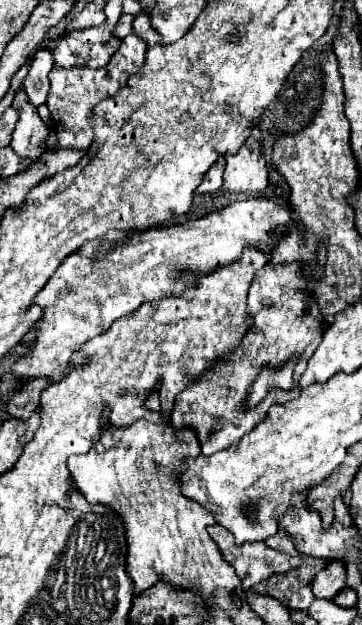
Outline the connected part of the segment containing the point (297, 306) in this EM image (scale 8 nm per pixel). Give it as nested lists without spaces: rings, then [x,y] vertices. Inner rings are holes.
[[[319,242],[315,258],[317,270],[309,270],[299,262],[267,262],[263,270],[257,270],[249,288],[249,304],[253,304],[255,308],[255,320],[243,336],[243,346],[235,350],[235,358],[231,358],[231,362],[219,362],[219,366],[215,366],[211,374],[203,374],[199,382],[191,382],[193,386],[187,386],[187,390],[183,390],[183,394],[175,400],[175,410],[171,412],[171,426],[183,428],[185,424],[189,424],[191,428],[195,428],[203,454],[215,454],[231,444],[237,444],[243,434],[253,428],[253,422],[259,422],[259,418],[263,418],[263,412],[259,410],[243,410],[243,402],[253,382],[257,380],[259,370],[265,364],[279,366],[289,358],[309,358],[317,350],[323,336],[323,330],[319,330],[319,322],[325,322],[325,316],[315,302],[311,282],[323,278],[325,258],[327,246]],[[213,422],[221,424],[221,430],[217,434],[209,432]]]

